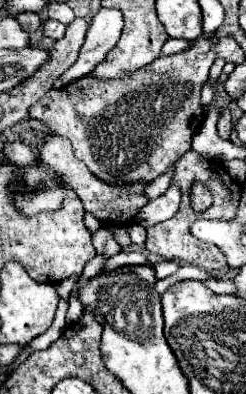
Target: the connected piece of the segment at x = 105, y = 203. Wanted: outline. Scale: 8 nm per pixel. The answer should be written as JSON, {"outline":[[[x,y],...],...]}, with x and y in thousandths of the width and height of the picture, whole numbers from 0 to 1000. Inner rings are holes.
{"outline":[[[191,345],[183,360],[150,381],[159,381],[159,406],[175,416],[191,416],[215,437],[248,442],[272,457],[272,467],[305,482],[305,492],[329,503],[329,513],[346,518],[346,533],[370,538],[386,553],[402,553],[419,569],[516,569],[516,563],[533,563],[549,553],[549,538],[565,538],[565,528],[606,513],[598,497],[581,492],[589,467],[435,472],[411,457],[394,457],[386,447],[370,447],[362,426],[337,411],[305,406],[289,360],[272,350]]]}

